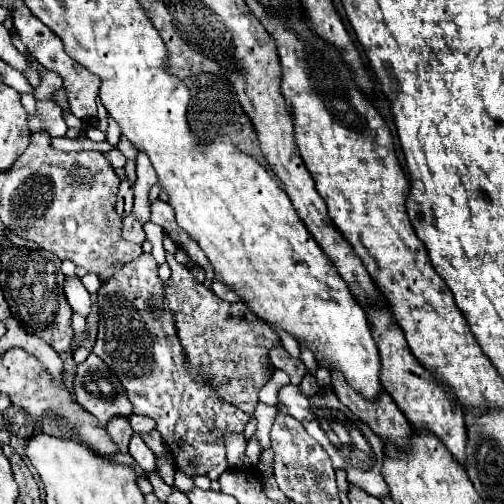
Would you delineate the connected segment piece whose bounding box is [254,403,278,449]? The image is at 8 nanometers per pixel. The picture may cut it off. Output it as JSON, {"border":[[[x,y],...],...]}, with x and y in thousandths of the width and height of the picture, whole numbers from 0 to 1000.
{"border":[[[512,800],[508,804],[508,835],[512,835],[512,855],[508,855],[508,867],[516,871],[516,883],[520,891],[536,887],[536,847],[540,847],[540,831],[548,823],[552,808],[540,808],[540,804],[524,804],[524,800]]]}

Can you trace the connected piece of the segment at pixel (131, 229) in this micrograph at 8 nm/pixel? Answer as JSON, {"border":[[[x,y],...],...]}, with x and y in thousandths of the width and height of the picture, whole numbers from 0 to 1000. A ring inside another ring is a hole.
{"border":[[[254,427],[254,431],[246,435],[242,466],[246,466],[246,474],[266,478],[266,482],[274,482],[274,486],[282,486],[282,482],[290,478],[290,470],[286,470],[286,454],[282,454],[282,442],[278,442],[266,427]]]}

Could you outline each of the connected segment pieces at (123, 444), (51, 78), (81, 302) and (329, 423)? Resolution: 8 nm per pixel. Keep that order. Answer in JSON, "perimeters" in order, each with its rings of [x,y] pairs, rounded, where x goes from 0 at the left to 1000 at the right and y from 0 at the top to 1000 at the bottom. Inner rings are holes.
{"perimeters":[[[[234,827],[234,831],[218,831],[214,835],[214,859],[218,859],[218,867],[222,867],[222,875],[230,879],[230,883],[238,883],[238,895],[242,899],[250,899],[254,895],[254,879],[258,879],[258,867],[262,867],[262,847],[258,847],[258,839],[254,839],[254,831],[246,831],[246,827]]],[[[95,137],[79,141],[79,169],[67,177],[71,196],[103,196],[103,188],[123,173],[123,157],[115,145],[103,145]]],[[[131,550],[127,554],[127,581],[139,609],[163,625],[179,621],[179,581],[163,565],[159,550]]],[[[571,760],[552,772],[552,800],[567,808],[571,819],[607,847],[611,863],[619,863],[651,895],[663,931],[683,931],[698,962],[718,966],[730,982],[750,990],[770,982],[770,962],[754,942],[762,915],[762,883],[754,867],[726,839],[714,839],[714,831],[706,831],[706,823],[698,823],[698,815],[671,796],[659,772],[643,772],[623,788],[607,788],[591,764]]]]}

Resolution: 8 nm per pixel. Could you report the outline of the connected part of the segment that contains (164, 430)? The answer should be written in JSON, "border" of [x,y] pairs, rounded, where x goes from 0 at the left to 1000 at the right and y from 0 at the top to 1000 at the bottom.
{"border":[[[282,502],[278,514],[246,526],[238,538],[230,538],[230,546],[218,558],[210,558],[198,569],[192,595],[194,673],[183,688],[183,700],[194,704],[230,740],[258,800],[266,804],[266,819],[294,823],[310,835],[310,855],[333,879],[349,927],[373,946],[409,942],[417,950],[433,950],[429,938],[444,938],[452,931],[440,863],[456,855],[484,855],[496,827],[484,815],[437,792],[429,776],[413,768],[409,744],[381,744],[381,736],[365,728],[365,692],[357,688],[357,673],[349,673],[349,645],[333,609],[333,593],[325,589],[325,562],[313,550],[310,514],[302,514],[298,502]]]}

